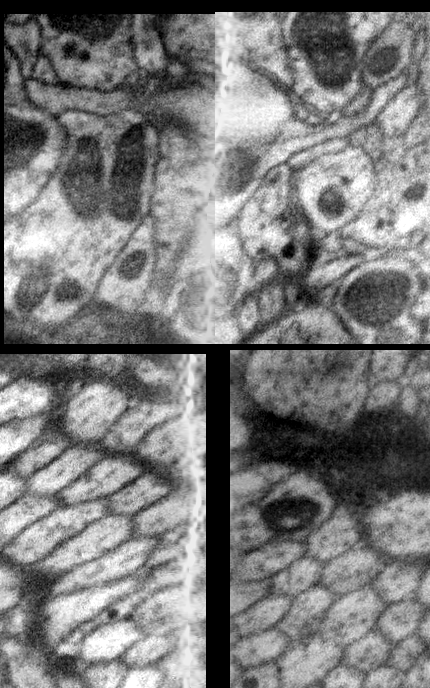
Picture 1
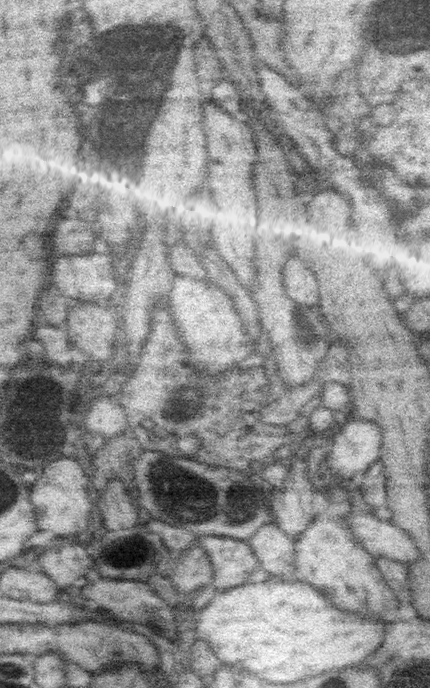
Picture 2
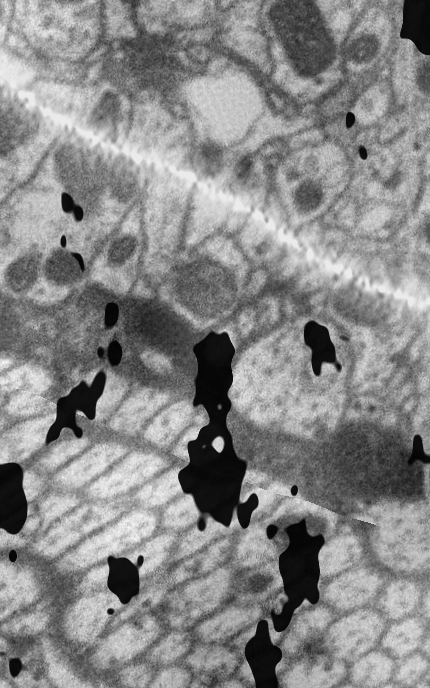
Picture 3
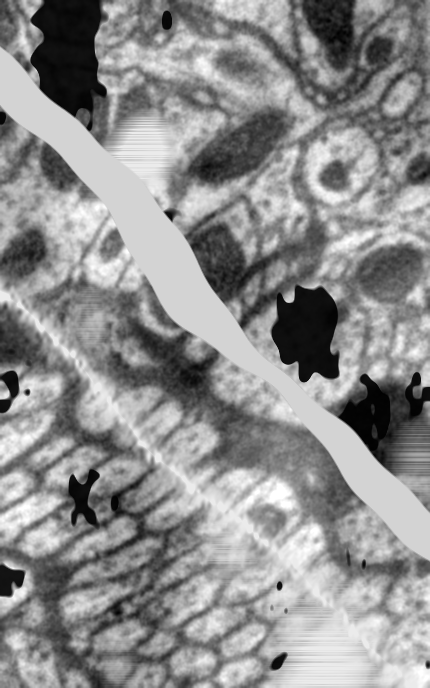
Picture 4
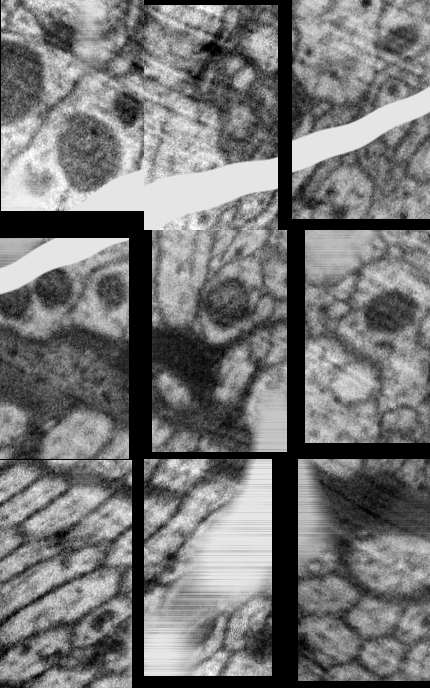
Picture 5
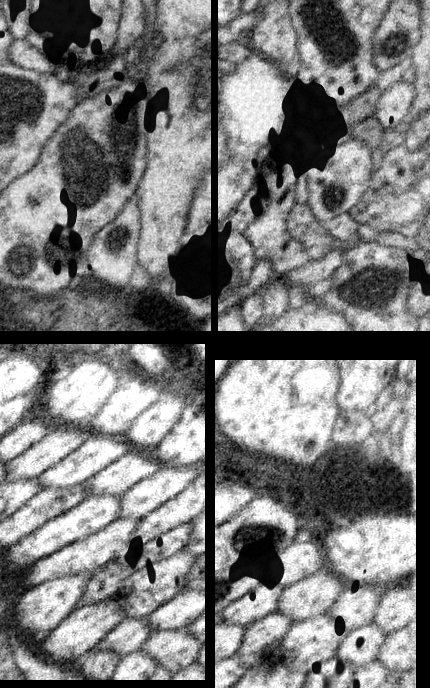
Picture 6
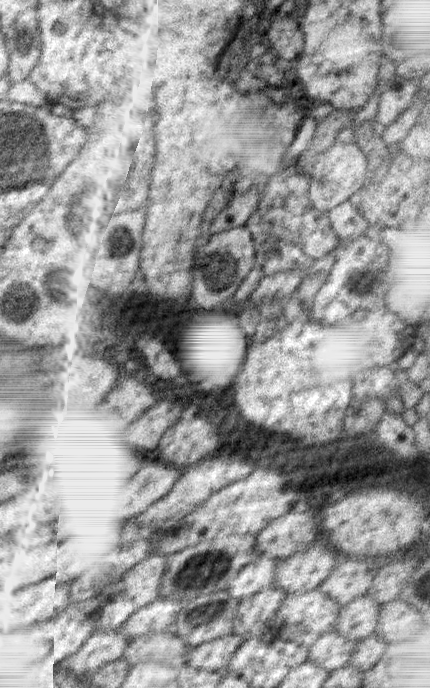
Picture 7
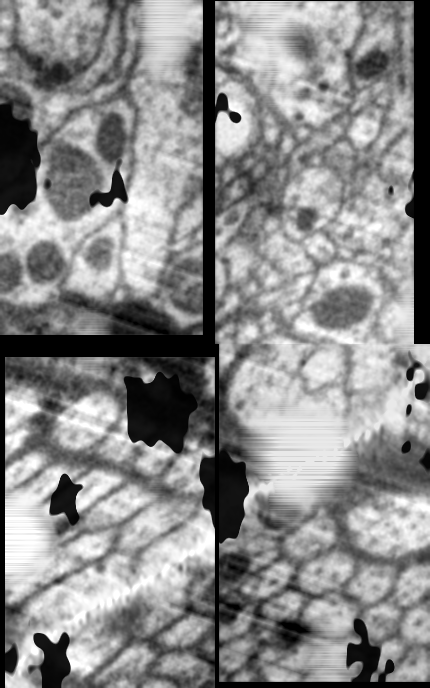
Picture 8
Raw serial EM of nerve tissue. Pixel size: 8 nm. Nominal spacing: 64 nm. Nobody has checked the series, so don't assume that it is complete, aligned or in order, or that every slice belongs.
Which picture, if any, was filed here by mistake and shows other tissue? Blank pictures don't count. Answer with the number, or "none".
2

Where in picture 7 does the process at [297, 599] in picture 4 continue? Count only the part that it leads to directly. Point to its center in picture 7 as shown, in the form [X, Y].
[260, 574]

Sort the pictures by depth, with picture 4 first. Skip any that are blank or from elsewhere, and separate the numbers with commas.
4, 1, 3, 6, 8, 5, 7

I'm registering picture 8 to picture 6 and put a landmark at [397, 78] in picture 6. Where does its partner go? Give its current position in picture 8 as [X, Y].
[371, 97]

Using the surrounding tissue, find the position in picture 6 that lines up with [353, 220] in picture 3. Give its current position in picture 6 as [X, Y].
[380, 216]

